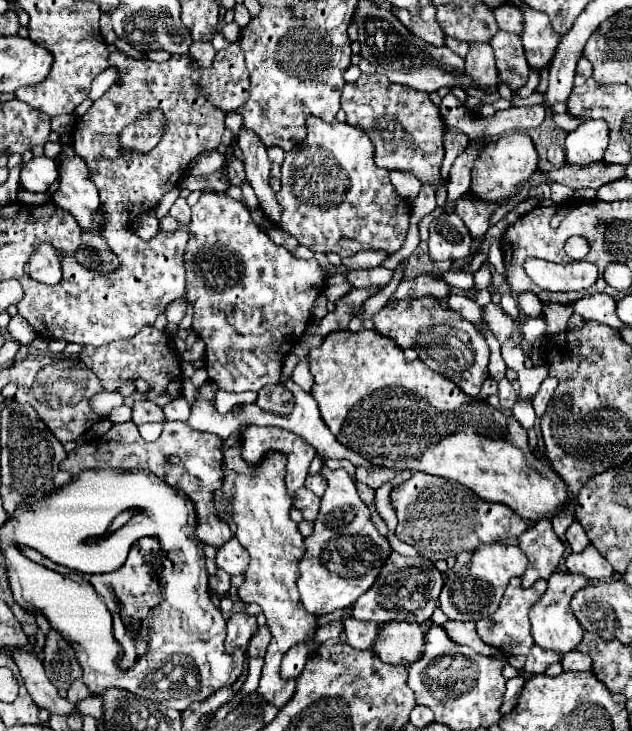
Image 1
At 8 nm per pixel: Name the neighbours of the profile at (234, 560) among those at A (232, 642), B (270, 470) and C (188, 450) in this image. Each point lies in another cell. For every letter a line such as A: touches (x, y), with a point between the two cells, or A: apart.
A: apart
B: touches (245, 550)
C: touches (225, 543)

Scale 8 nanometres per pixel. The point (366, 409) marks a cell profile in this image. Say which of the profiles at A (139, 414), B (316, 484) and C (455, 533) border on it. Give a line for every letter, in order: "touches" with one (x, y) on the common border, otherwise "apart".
A: apart
B: apart
C: touches (473, 493)

